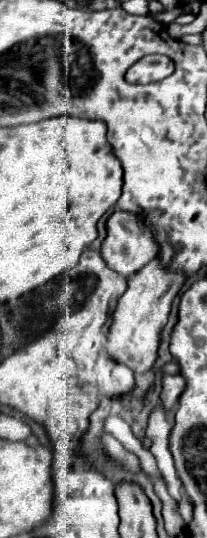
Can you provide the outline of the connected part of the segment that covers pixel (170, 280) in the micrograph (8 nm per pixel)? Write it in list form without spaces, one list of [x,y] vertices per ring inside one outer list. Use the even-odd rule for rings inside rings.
[[[154,258],[148,266],[144,266],[136,276],[128,280],[128,290],[118,300],[116,310],[112,314],[112,328],[108,332],[106,342],[106,356],[110,360],[116,360],[124,366],[128,366],[136,374],[144,374],[152,370],[156,358],[158,358],[158,346],[162,330],[168,322],[170,304],[174,296],[180,292],[180,286],[184,284],[184,276],[172,270],[164,270],[160,260]]]

